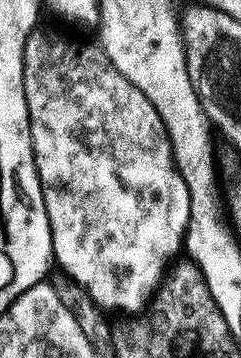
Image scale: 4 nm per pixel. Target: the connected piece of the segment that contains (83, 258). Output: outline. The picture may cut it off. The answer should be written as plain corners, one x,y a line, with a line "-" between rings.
43,26
33,28
26,38
24,43
24,93
32,135
32,152
36,155
36,173
40,179
46,214
50,222
52,255
55,263
72,280
83,285
88,290
92,301
101,308
105,310
118,308
122,311
120,313
130,314
133,313
130,311
138,309
147,294
149,297
149,294
157,287
169,263
168,256
179,250
180,243
182,245
185,243
190,216
190,194
186,182
176,171
176,161
172,159
172,143
168,141
168,132
164,129
164,123
158,110
154,110
150,98
146,98
146,94
142,94
142,90
138,90
138,86
134,86
134,82
127,80
116,65
110,62
103,48
95,43
92,44
71,40
70,37
63,36
60,32
51,32

